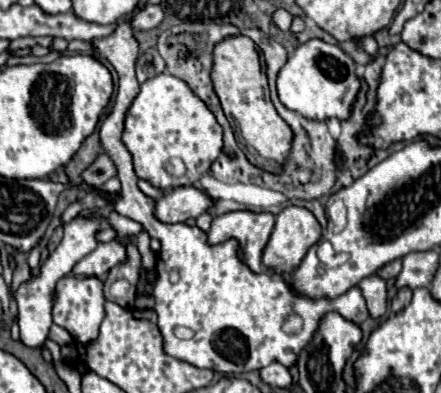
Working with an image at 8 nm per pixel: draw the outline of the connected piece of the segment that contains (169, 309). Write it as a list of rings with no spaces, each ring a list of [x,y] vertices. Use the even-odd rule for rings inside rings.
[[[130,18],[120,22],[114,32],[106,38],[96,38],[90,42],[94,52],[108,60],[118,72],[118,92],[112,112],[100,126],[100,146],[102,152],[112,158],[118,170],[118,178],[122,182],[120,200],[114,204],[114,210],[122,216],[128,216],[140,222],[152,238],[158,238],[162,248],[158,252],[156,262],[156,286],[154,286],[154,312],[158,314],[158,328],[164,336],[164,350],[184,362],[190,362],[198,368],[208,368],[224,374],[240,374],[250,370],[260,370],[270,362],[280,362],[284,366],[292,366],[298,358],[298,352],[312,340],[312,332],[316,332],[316,324],[324,312],[334,310],[344,318],[362,324],[370,314],[364,302],[360,288],[350,288],[344,296],[334,300],[308,300],[296,296],[284,278],[272,278],[268,272],[254,274],[246,264],[238,258],[236,240],[226,240],[222,244],[210,246],[206,242],[206,234],[188,224],[166,224],[160,222],[154,214],[154,200],[148,198],[138,186],[138,176],[132,168],[132,156],[122,142],[124,120],[140,92],[140,84],[136,80],[136,60],[138,60],[138,40],[132,32]],[[172,268],[180,270],[180,280],[172,284],[168,280],[168,272]],[[292,316],[300,318],[298,330],[288,328],[288,320]],[[176,326],[186,326],[194,330],[192,340],[176,338]]]

